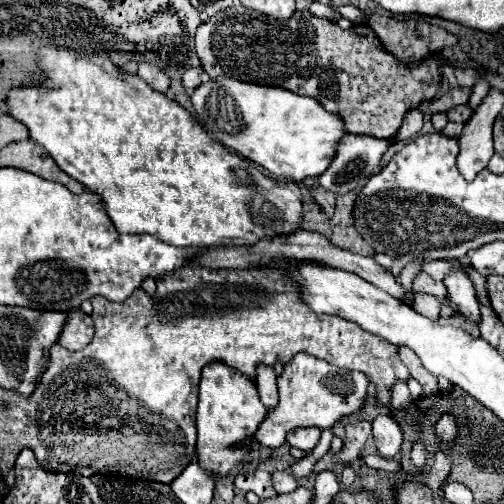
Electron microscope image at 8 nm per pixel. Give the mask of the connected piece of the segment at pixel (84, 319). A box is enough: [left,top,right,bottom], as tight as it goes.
[58,308,94,352]

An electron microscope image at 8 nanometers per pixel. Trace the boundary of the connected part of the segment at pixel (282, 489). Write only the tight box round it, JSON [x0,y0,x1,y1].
[272,470,298,494]

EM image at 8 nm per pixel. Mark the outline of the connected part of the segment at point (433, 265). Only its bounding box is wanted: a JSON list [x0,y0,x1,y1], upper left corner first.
[424,260,460,280]

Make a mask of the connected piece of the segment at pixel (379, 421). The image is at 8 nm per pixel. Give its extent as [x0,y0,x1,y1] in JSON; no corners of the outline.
[372,414,402,458]

